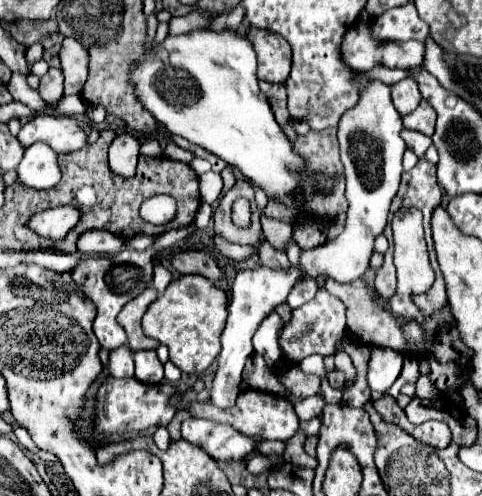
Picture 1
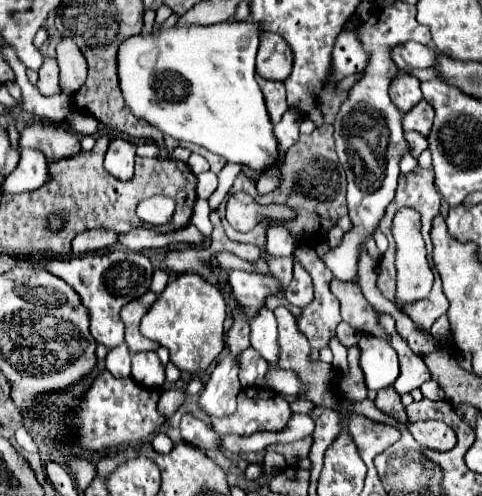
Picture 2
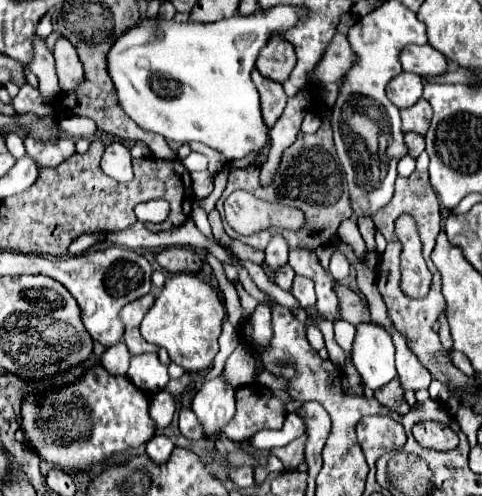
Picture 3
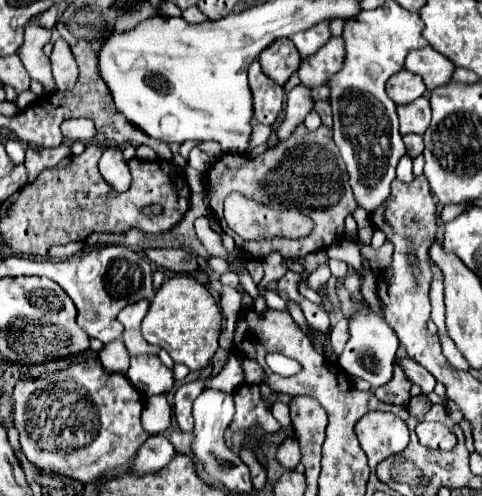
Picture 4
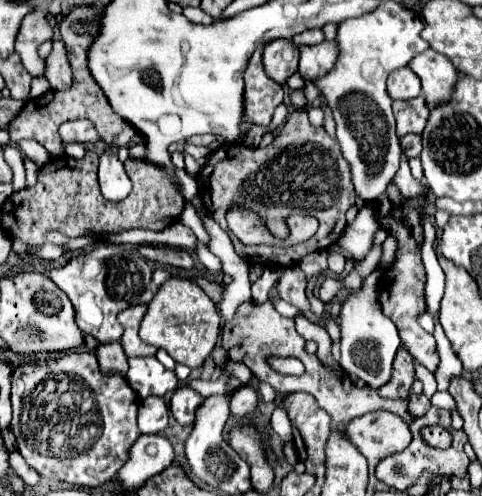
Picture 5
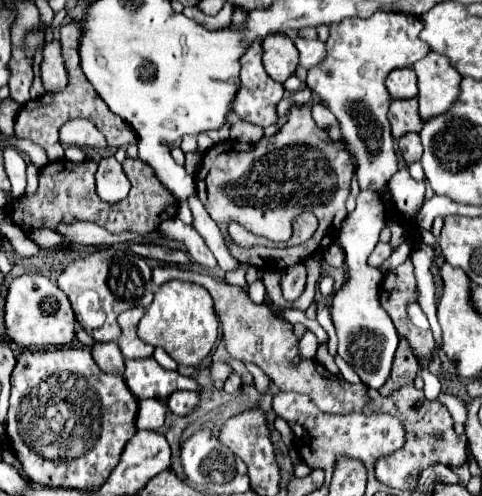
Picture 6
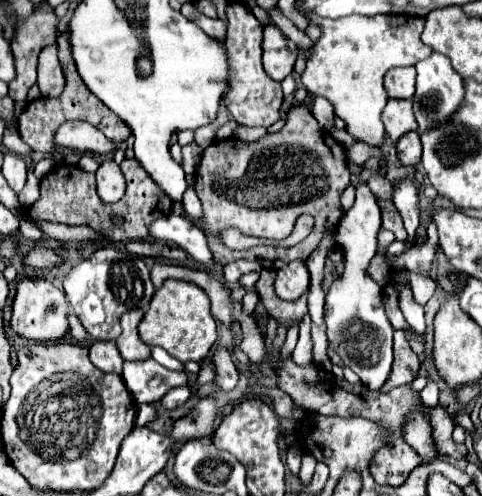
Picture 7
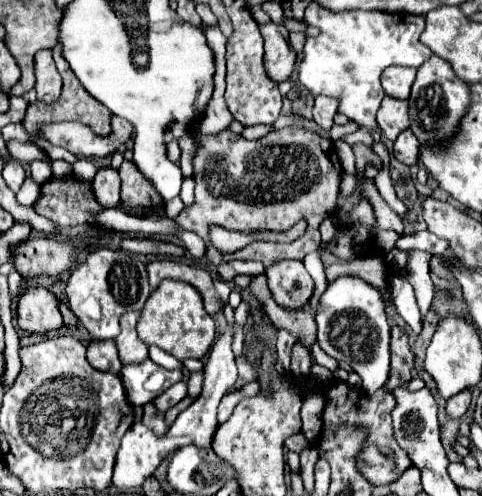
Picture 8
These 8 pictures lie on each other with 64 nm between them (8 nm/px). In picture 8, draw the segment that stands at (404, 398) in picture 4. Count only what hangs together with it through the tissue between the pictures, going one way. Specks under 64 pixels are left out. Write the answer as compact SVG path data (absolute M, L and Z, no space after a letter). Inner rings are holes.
M398 326L392 328L390 350L392 350L392 364L390 364L388 382L384 384L386 390L394 390L408 384L414 372L414 354L408 344L408 334Z

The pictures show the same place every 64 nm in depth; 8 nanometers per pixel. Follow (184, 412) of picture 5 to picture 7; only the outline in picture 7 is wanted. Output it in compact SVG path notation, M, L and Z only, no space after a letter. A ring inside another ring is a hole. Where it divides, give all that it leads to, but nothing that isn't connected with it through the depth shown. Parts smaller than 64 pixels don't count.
M174 388L174 390L170 390L170 392L162 398L162 408L168 408L168 410L178 408L178 406L182 406L184 402L188 402L190 396L192 396L192 390L190 390L190 388Z

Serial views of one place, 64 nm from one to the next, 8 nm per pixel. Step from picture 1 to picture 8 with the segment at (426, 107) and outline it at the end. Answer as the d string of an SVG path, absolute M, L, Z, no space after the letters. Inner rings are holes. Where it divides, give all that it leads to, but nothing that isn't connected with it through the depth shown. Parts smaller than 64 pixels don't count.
M386 96L380 110L378 110L378 126L388 140L396 140L400 132L410 128L408 120L408 100L398 100Z

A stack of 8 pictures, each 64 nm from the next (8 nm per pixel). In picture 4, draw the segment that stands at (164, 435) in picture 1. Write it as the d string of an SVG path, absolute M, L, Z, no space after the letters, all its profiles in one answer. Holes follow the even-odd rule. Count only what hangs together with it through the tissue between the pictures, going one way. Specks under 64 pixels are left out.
M150 436L134 456L134 468L138 474L152 474L164 468L174 456L174 446L162 436Z

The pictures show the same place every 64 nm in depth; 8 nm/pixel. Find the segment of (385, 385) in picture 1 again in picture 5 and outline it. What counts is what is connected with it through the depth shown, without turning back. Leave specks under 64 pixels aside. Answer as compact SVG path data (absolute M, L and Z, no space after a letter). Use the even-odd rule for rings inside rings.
M374 270L364 280L364 286L346 298L342 306L342 314L340 314L340 330L342 330L340 366L376 390L390 380L392 360L400 346L400 336L398 336L396 326L392 324L392 320L384 316L378 304L378 296L376 296L378 282L380 282L380 270Z

